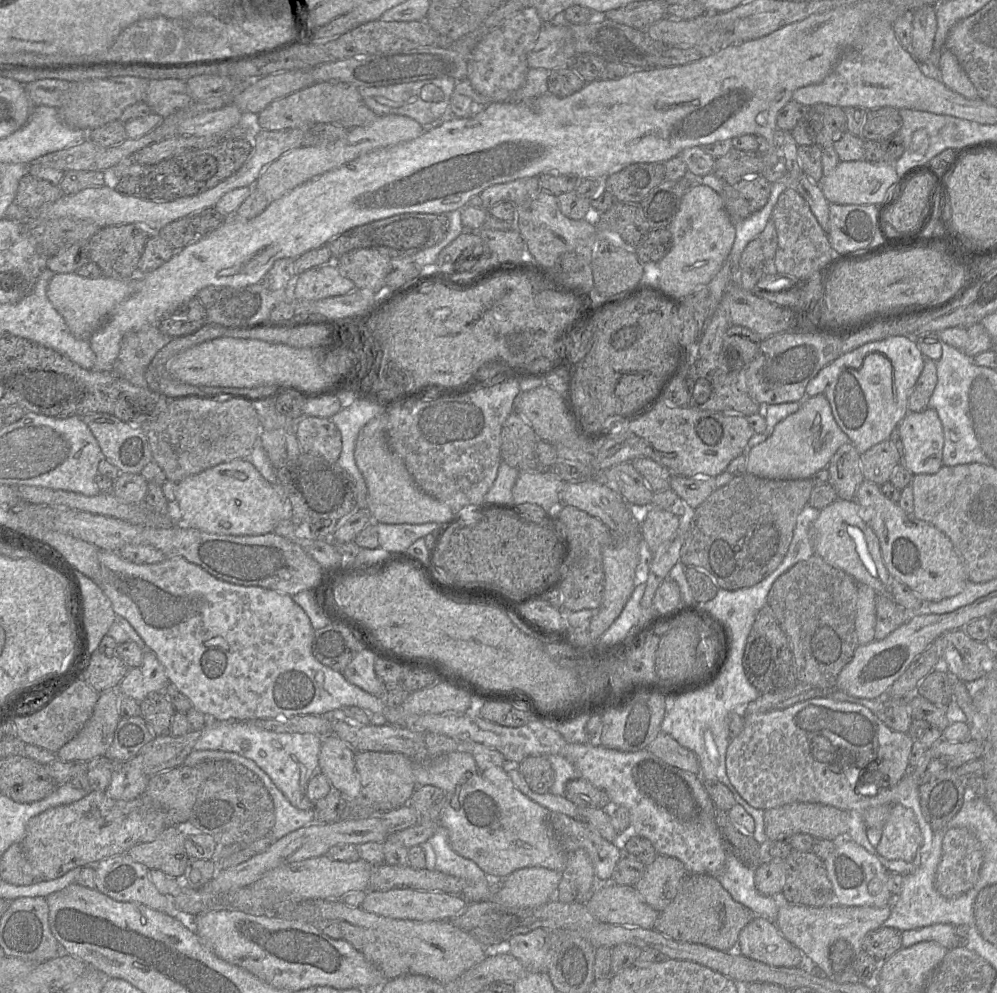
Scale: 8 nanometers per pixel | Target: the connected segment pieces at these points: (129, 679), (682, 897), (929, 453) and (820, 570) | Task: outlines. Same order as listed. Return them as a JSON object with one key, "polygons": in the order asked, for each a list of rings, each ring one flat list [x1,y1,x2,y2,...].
{"polygons":[[[146,650,142,664,130,668,117,688,121,694,140,702,152,692,164,691,168,684,164,666,153,651]],[[689,874,681,882,674,900,660,912,655,931,675,941,733,951,736,950,740,932,754,917,756,915,735,901,714,876]],[[931,407,908,412,898,425,904,455,900,464,913,475,935,474,943,466,944,433,938,413]],[[814,553,779,576,767,604,788,637,799,682,820,689,836,688,842,669,859,646,855,631,858,583]]]}

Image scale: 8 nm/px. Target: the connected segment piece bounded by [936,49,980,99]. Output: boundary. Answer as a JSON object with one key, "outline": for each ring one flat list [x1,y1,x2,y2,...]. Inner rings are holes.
{"outline":[[947,49,942,51,936,75,949,89,962,96,968,99,980,98,957,57]]}

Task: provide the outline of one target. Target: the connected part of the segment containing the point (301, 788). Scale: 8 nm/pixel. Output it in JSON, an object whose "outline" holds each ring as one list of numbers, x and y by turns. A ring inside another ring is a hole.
{"outline":[[207,717,207,724,196,740,193,750,235,752,254,761,297,809,311,809,307,785,318,771,318,755,322,737,313,734,277,733,242,721,220,721]]}

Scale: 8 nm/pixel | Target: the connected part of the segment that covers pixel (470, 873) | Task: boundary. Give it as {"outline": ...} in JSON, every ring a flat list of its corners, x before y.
{"outline":[[439,826,427,842,435,852,435,870,457,877,466,883,479,883,489,878,474,862,453,851,445,828]]}

